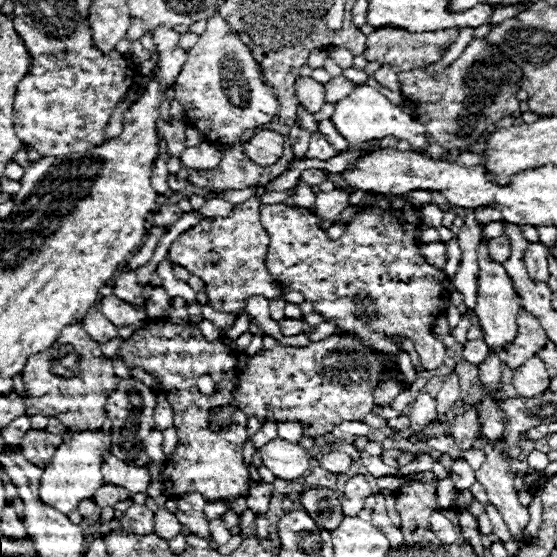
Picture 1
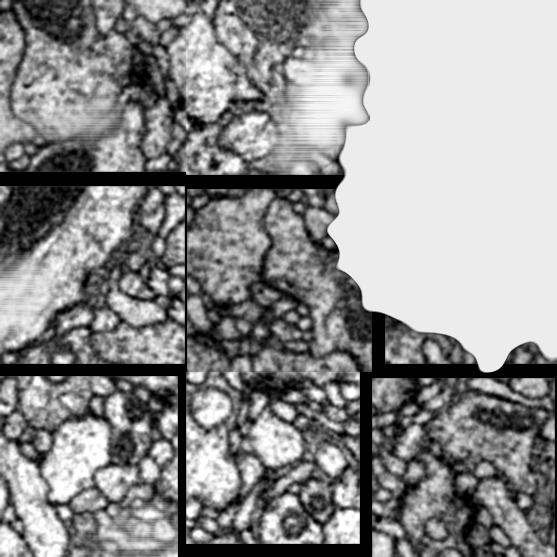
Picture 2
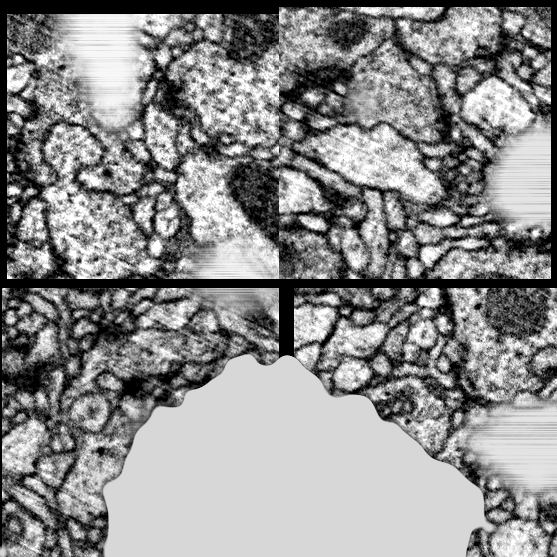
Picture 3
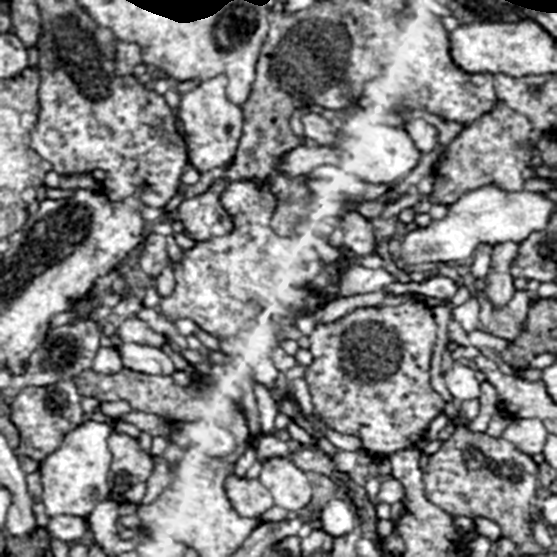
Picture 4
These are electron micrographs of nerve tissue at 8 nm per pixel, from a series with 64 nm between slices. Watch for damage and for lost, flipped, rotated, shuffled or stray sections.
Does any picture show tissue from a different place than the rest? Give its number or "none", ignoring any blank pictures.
none

